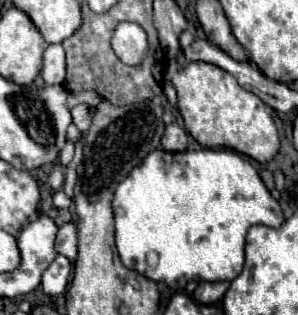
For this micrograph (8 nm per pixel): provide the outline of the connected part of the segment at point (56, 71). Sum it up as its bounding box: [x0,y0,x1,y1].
[42,44,64,84]

